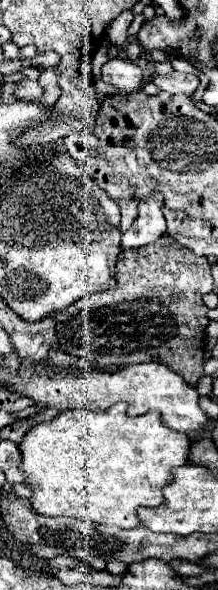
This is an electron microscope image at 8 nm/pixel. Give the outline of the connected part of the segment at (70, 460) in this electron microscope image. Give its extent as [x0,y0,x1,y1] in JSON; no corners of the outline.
[18,403,192,529]

